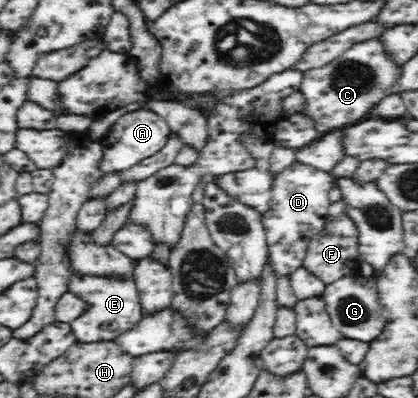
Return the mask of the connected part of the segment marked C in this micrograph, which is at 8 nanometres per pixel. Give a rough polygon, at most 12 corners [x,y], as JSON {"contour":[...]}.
{"contour":[[377,39],[303,73],[320,134],[365,119],[402,66]]}

